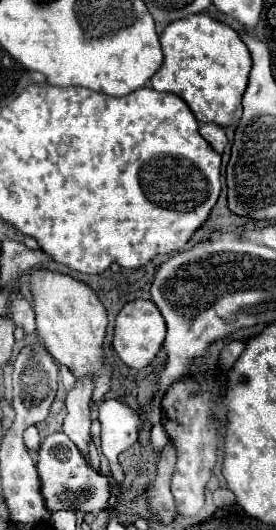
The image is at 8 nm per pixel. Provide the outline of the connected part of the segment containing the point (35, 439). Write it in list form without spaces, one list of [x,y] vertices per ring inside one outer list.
[[[35,425],[27,427],[25,433],[23,433],[23,437],[25,437],[25,445],[27,445],[29,449],[35,449],[35,451],[39,449],[39,431],[37,431]]]

